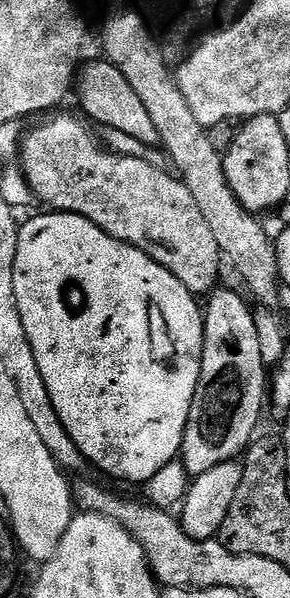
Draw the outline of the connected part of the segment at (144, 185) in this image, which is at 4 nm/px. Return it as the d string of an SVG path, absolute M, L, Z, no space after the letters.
M52 117L41 129L29 130L20 142L19 165L19 172L32 189L35 200L40 205L44 204L41 206L90 219L90 223L94 223L114 239L138 247L143 253L150 255L150 259L157 261L165 271L174 275L179 285L186 287L194 295L208 295L217 288L216 276L219 275L220 263L222 264L217 240L213 238L204 216L198 211L193 196L179 176L171 172L168 174L168 171L150 163L142 163L142 159L109 153L93 134L92 137L88 134L87 127L76 117Z

